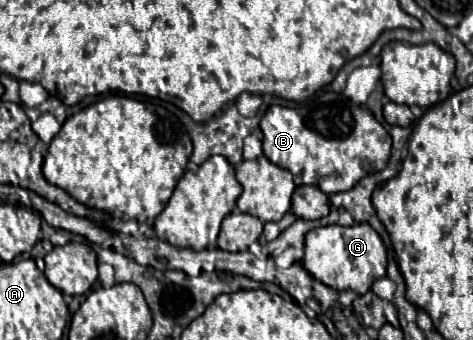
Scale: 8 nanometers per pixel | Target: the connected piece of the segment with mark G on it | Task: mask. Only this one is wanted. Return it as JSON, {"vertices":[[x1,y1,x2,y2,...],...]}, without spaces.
{"vertices":[[355,223,351,227,325,225,311,229,305,235,305,271,335,291,351,289,359,295,367,293,371,289,371,283,386,275,387,263,385,245,375,229,367,223]]}

